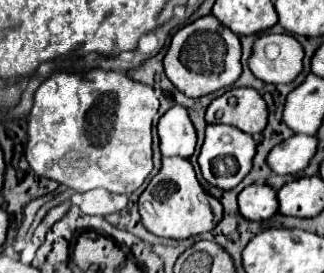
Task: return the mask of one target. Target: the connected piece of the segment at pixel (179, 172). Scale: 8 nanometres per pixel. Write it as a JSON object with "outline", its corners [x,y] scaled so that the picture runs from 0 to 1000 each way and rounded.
{"outline":[[[509,575],[491,634],[460,663],[429,722],[429,788],[448,839],[485,868],[577,875],[651,846],[688,795],[682,744],[608,663],[596,604],[565,575]]]}

